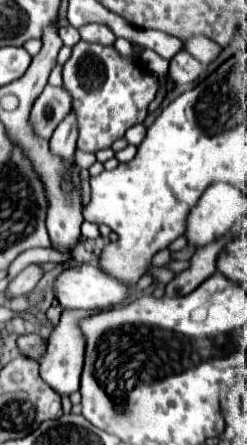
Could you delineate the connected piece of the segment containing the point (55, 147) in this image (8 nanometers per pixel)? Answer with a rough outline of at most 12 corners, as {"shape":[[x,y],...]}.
{"shape":[[70,112],[54,130],[50,150],[68,164],[76,152],[76,116]]}

